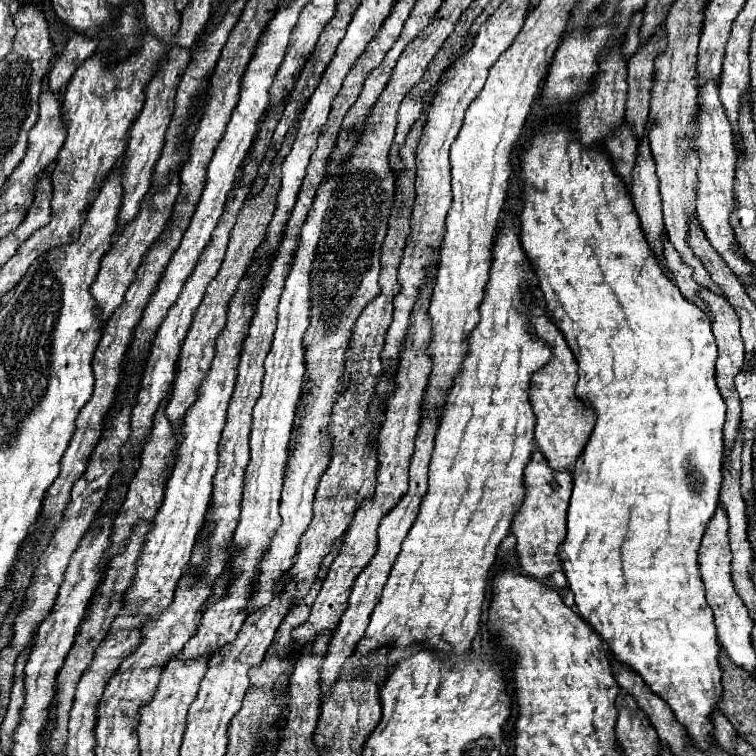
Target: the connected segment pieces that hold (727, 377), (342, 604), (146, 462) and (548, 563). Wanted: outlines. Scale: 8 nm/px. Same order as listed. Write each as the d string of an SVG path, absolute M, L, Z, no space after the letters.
M701 289L699 293L701 299L707 301L707 305L711 307L713 311L713 319L711 319L711 325L713 325L713 335L715 335L715 341L717 341L717 347L719 347L719 359L717 359L717 387L727 403L727 421L725 421L725 459L729 457L733 445L735 445L735 439L739 435L739 417L741 417L741 407L739 407L739 397L737 397L737 389L735 389L735 377L737 373L741 373L741 367L743 367L743 361L745 361L745 349L743 349L743 339L739 335L739 317L735 313L735 309L729 305L729 301L721 295L715 295L713 291L709 289Z
M429 273L427 281L421 285L417 303L415 303L413 313L411 313L411 327L407 331L403 351L399 353L399 369L397 369L397 377L395 377L395 391L387 399L385 421L383 421L381 431L379 431L379 471L377 471L375 493L369 501L363 501L359 505L359 509L355 511L355 517L353 517L351 525L347 529L343 547L339 551L339 557L331 563L329 575L323 581L323 587L321 587L321 591L319 591L319 595L317 595L313 607L311 607L309 619L301 627L291 631L291 635L295 639L295 653L303 645L313 641L313 637L317 633L333 633L337 629L337 625L341 621L341 615L347 609L349 593L351 593L351 587L353 587L357 575L365 569L365 565L371 561L371 557L377 551L379 521L405 495L409 461L411 461L411 455L413 455L415 435L417 435L419 421L421 421L421 401L423 401L423 393L429 385L429 373L433 369L433 359L427 353L429 345L431 345L431 339L433 339L433 325L431 325L431 317L429 317L429 303L431 303L433 287L435 287L435 275Z
M157 413L155 415L155 421L153 421L153 433L141 453L141 467L137 469L133 481L129 483L129 493L127 493L127 499L123 501L123 507L115 519L115 525L113 525L113 535L111 535L111 541L113 545L107 549L105 553L105 565L109 563L109 559L113 559L117 553L123 551L125 543L127 543L127 537L131 533L131 527L137 523L137 519L153 519L157 509L161 507L161 501L163 501L163 495L165 495L165 481L167 481L167 465L169 461L173 459L173 447L175 447L175 441L173 441L173 431L171 431L171 423L167 419L165 413Z
M535 451L529 465L525 467L525 501L511 525L511 533L517 537L519 563L529 577L547 579L555 571L561 571L557 549L567 535L567 507L571 499L571 489L571 473L553 471L547 465L545 457L539 451Z

